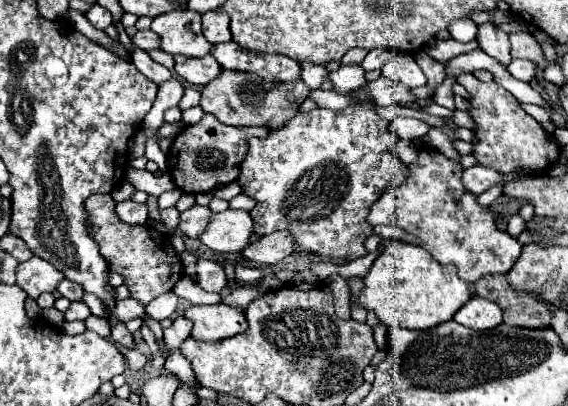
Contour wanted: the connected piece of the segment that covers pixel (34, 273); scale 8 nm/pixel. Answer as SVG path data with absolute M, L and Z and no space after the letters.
M32 257L16 267L16 285L32 299L38 299L42 293L54 293L62 277L64 275L54 265L40 257Z

